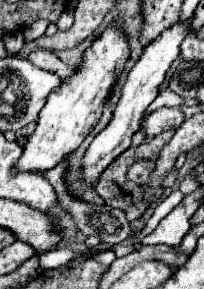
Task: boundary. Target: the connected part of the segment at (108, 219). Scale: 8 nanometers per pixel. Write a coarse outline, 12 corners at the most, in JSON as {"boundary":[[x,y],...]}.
{"boundary":[[64,159],[44,177],[84,235],[116,245],[136,231],[122,211],[98,213],[70,197]]}

